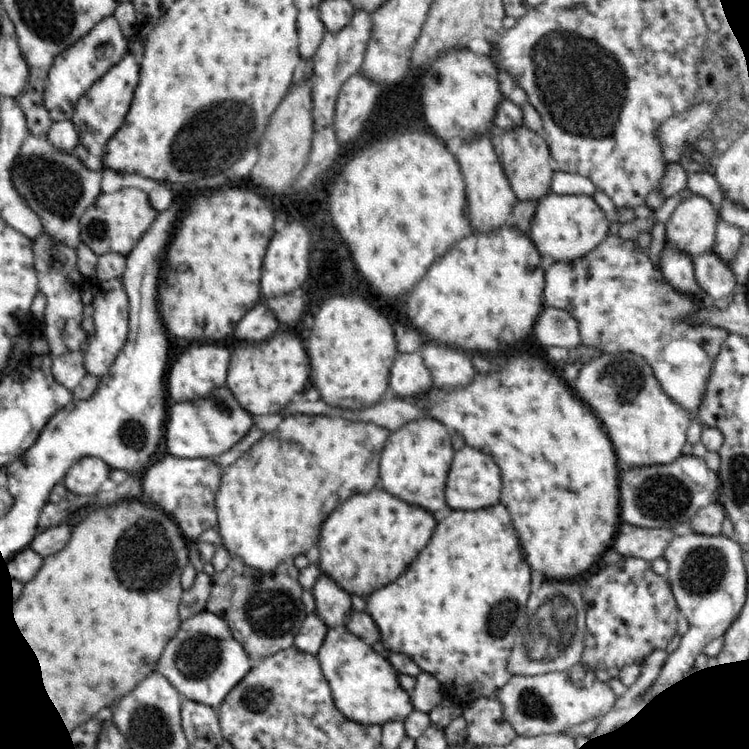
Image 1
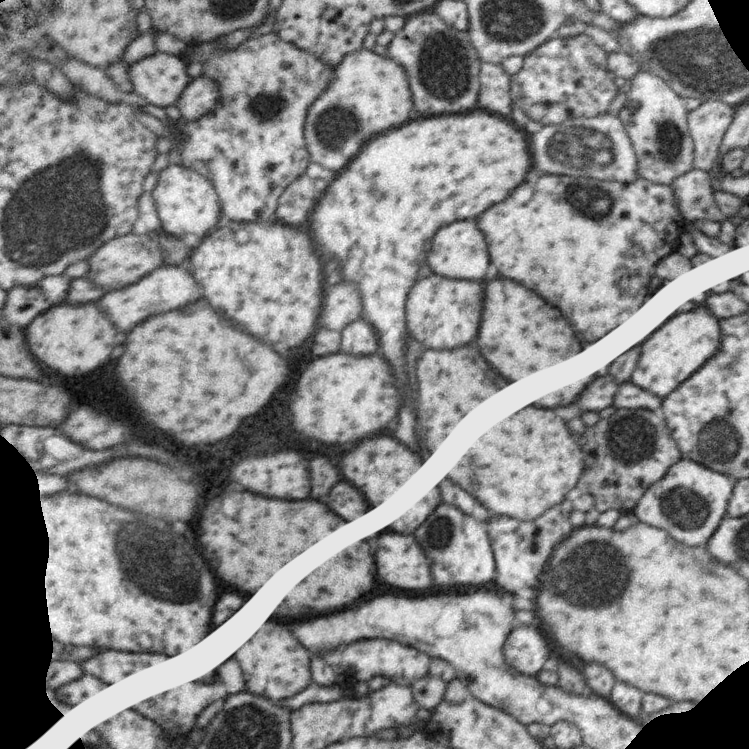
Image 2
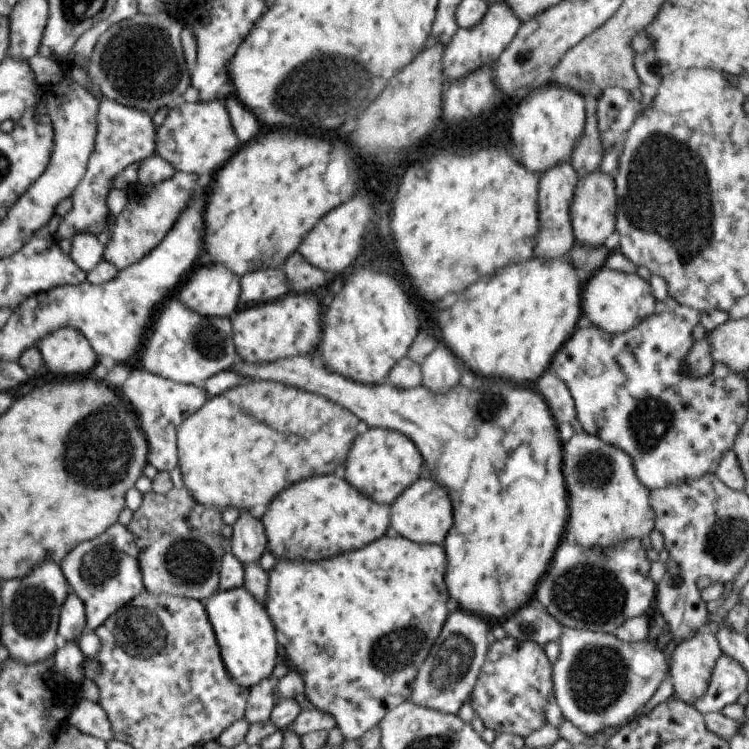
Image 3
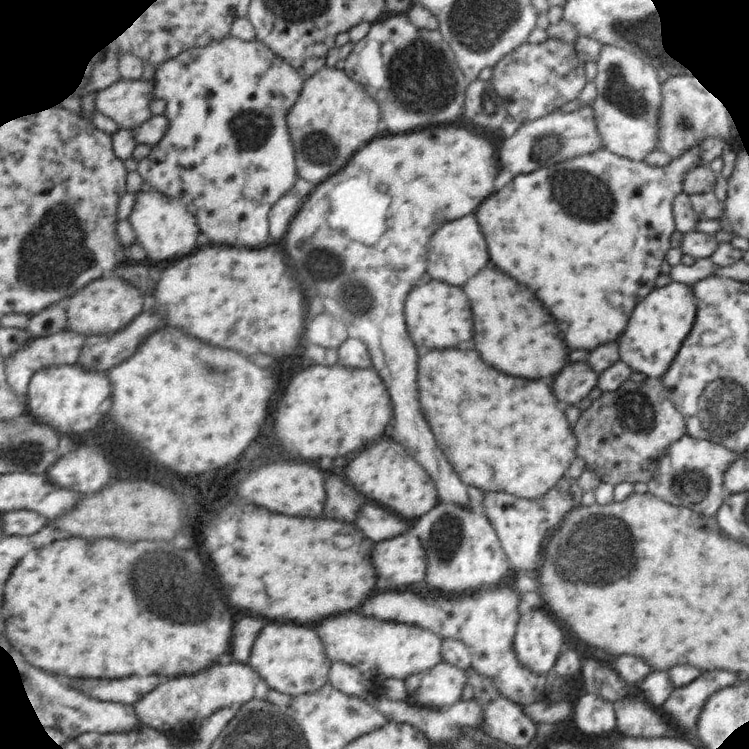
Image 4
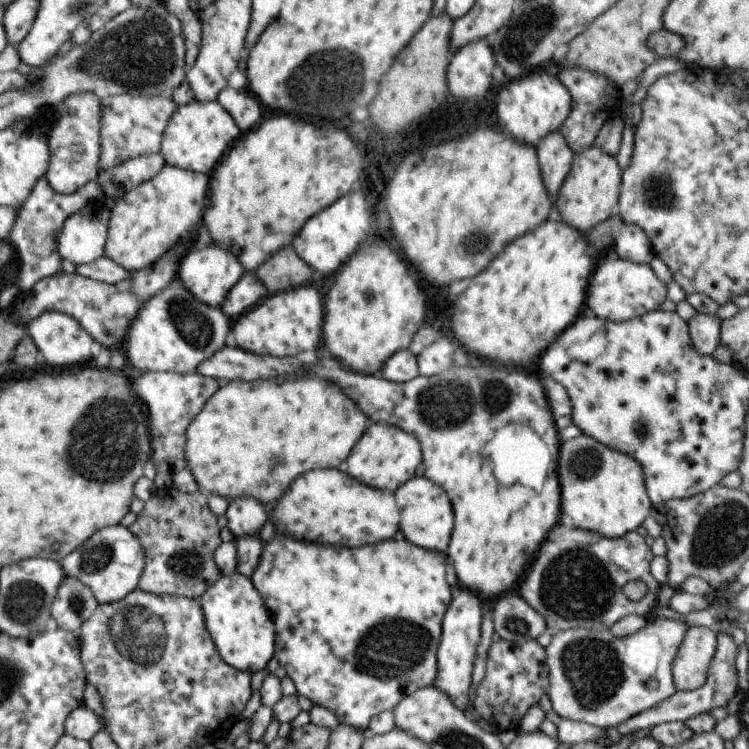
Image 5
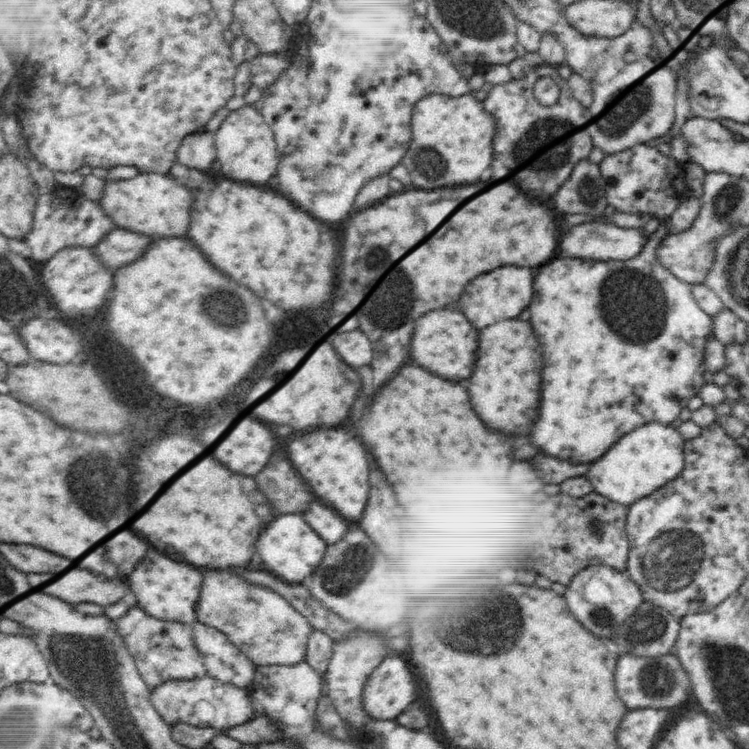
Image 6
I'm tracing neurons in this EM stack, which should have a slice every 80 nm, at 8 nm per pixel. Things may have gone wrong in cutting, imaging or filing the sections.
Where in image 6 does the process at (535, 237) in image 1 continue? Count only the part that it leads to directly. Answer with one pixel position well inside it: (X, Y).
(245, 145)

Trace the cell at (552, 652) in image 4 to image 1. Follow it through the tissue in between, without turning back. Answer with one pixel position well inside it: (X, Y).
(85, 477)

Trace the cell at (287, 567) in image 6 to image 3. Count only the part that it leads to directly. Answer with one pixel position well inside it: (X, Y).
(214, 292)

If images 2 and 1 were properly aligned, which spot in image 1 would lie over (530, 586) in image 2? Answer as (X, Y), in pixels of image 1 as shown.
(147, 489)

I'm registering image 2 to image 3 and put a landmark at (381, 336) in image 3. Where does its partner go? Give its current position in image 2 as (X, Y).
(335, 384)

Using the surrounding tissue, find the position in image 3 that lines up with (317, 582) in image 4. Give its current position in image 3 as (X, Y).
(243, 204)

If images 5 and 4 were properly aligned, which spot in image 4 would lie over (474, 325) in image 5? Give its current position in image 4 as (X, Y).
(275, 325)

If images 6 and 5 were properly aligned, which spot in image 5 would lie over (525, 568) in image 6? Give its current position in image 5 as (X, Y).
(153, 489)

